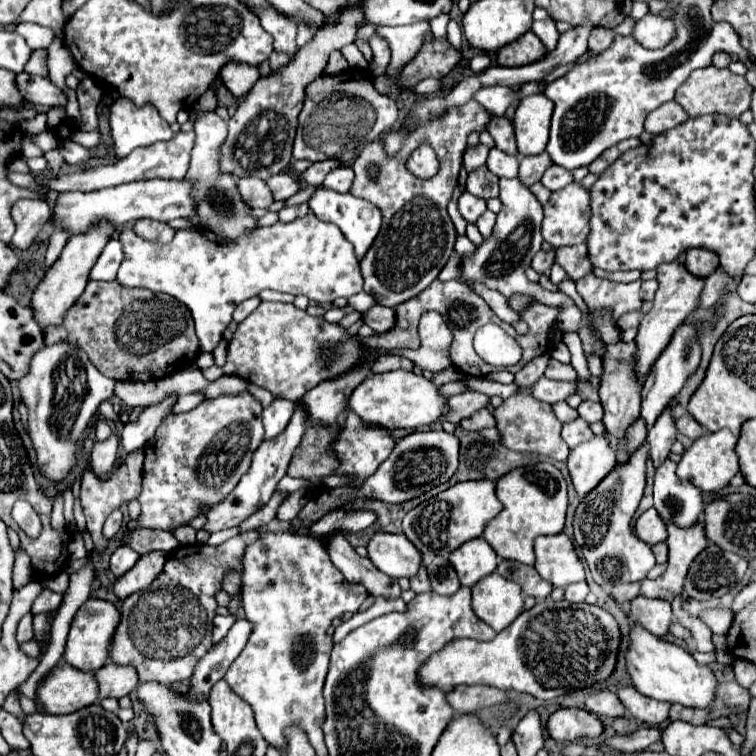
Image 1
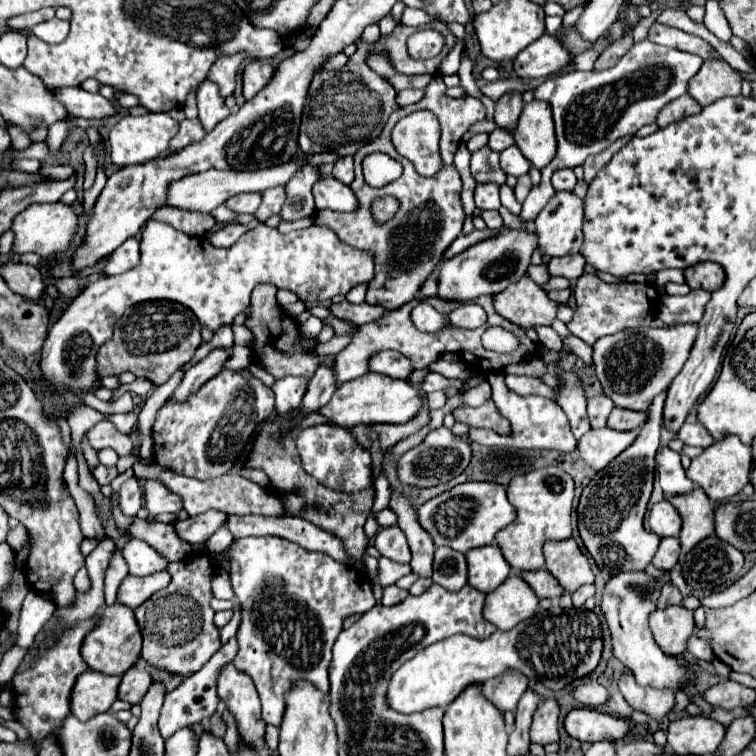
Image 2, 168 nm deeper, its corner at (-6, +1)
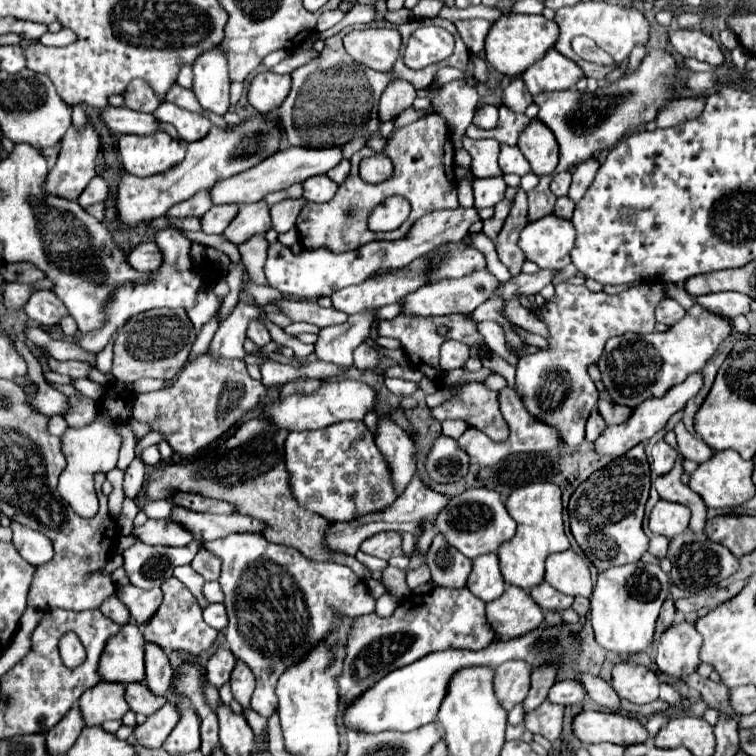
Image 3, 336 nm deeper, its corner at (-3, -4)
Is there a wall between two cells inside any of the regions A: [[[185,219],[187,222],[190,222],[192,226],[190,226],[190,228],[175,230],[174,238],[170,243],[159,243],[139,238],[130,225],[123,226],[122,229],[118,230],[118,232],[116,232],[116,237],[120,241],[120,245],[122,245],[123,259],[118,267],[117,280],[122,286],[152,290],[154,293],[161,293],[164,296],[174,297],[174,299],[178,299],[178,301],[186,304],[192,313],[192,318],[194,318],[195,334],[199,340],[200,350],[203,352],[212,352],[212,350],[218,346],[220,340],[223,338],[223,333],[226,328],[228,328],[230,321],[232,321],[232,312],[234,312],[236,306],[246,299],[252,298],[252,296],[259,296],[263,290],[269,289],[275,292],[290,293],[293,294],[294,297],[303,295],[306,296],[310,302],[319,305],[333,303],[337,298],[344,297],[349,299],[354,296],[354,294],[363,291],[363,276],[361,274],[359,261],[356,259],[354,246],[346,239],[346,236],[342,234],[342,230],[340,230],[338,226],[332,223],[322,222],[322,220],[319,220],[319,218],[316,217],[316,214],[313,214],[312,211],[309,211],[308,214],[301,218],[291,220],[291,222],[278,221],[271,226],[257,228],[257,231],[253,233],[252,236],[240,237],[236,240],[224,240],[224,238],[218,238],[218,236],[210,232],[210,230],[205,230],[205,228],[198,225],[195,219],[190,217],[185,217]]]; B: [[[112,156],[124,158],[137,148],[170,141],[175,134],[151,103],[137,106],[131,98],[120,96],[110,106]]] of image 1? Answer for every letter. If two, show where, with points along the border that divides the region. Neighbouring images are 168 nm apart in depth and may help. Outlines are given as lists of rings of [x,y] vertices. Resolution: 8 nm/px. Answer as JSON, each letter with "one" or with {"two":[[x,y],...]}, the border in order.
{"A":"one","B":"one"}

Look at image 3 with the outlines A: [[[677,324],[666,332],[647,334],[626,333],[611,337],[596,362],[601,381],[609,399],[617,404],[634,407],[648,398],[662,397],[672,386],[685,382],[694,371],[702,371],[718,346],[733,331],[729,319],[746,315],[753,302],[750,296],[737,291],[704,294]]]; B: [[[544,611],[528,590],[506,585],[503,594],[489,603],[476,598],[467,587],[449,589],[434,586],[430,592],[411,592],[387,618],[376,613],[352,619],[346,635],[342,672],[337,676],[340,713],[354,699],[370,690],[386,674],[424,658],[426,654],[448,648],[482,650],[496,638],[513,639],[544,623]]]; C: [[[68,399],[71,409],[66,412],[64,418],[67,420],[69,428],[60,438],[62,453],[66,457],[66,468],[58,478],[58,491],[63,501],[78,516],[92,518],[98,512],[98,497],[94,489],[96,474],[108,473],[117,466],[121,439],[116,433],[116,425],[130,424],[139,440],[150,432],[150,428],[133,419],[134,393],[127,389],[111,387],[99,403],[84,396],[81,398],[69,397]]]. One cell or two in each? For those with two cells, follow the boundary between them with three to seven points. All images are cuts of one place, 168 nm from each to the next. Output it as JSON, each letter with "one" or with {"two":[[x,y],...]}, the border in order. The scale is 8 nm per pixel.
{"A":{"two":[[696,303],[712,312],[728,319]]},"B":{"two":[[486,603],[486,620],[497,637]]},"C":{"two":[[98,403],[98,413],[90,423],[79,428],[69,427]]}}

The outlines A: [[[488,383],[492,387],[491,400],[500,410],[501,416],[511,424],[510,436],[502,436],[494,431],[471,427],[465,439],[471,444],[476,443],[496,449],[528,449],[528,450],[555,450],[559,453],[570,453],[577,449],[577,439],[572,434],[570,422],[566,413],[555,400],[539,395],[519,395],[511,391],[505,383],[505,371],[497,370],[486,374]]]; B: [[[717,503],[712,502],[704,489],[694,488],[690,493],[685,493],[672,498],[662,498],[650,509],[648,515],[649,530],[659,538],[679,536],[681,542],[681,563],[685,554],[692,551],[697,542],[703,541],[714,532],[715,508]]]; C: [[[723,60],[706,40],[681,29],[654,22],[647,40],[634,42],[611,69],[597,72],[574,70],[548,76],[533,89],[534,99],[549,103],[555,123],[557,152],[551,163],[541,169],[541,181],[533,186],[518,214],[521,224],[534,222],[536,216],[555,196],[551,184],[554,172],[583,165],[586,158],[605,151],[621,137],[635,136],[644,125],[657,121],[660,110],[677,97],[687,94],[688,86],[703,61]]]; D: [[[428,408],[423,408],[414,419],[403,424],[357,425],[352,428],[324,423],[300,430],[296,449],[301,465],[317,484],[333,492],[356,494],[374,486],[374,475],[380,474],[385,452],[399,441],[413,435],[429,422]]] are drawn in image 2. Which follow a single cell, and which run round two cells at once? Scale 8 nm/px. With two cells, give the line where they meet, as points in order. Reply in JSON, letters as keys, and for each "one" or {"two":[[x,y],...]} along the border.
{"A":"one","B":{"two":[[666,499],[675,507],[681,518],[679,535]]},"C":{"two":[[647,40],[692,52],[703,60]]},"D":{"two":[[350,429],[354,437],[370,452],[372,466]]}}

